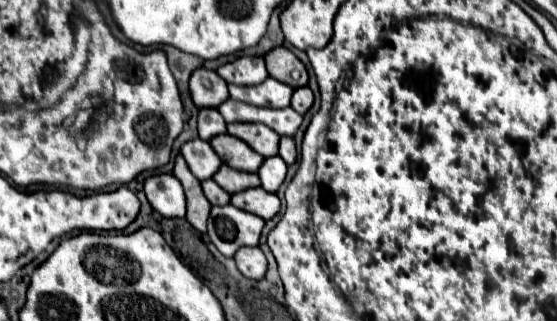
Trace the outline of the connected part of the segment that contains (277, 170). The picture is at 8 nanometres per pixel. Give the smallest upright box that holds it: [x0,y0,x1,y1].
[258,156,286,192]

